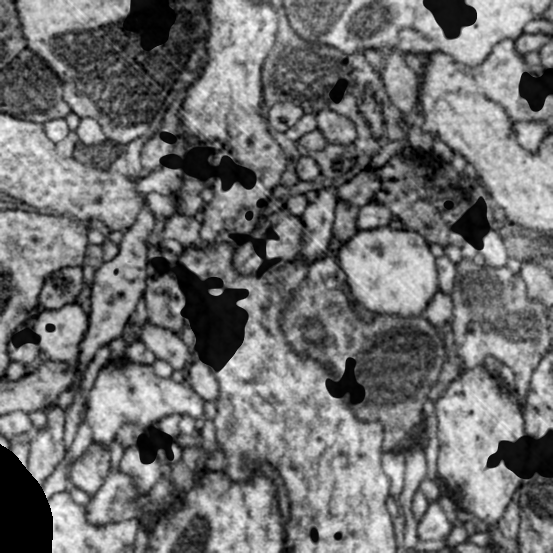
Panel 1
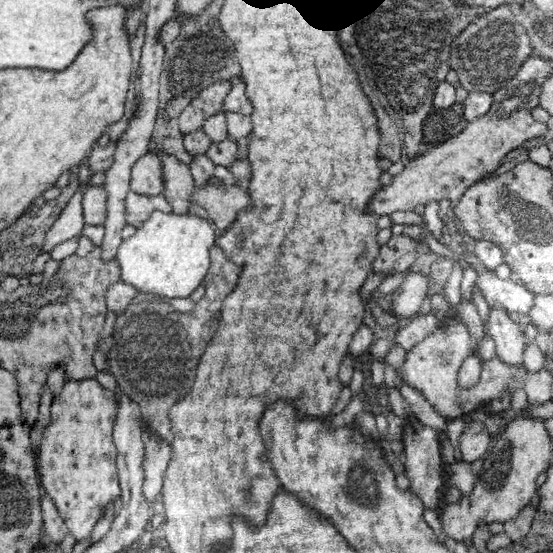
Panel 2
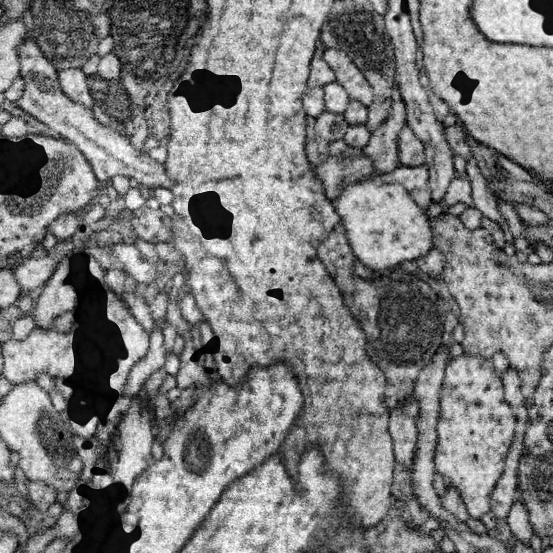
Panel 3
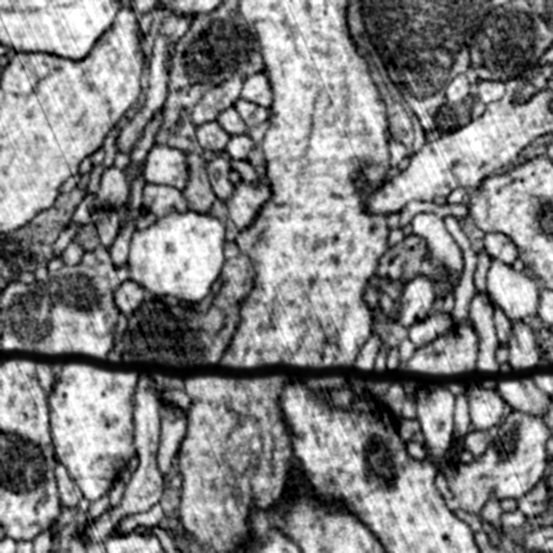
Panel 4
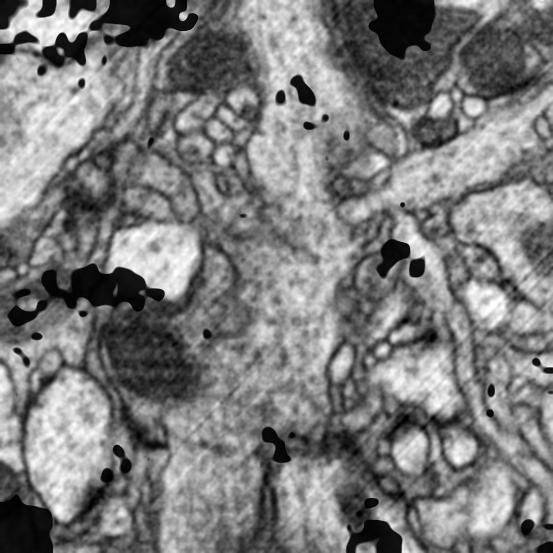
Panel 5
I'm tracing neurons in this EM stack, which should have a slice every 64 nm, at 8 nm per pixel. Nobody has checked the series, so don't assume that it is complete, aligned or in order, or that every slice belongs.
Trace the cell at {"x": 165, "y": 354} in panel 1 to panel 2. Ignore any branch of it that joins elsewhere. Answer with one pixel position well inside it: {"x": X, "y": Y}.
{"x": 406, "y": 303}

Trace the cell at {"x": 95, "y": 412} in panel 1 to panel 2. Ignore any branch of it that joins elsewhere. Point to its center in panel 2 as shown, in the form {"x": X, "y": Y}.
{"x": 432, "y": 368}

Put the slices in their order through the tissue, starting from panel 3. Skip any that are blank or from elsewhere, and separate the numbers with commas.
3, 2, 4, 5, 1

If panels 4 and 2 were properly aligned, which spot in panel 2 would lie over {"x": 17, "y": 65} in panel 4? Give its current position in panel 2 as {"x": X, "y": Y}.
{"x": 1, "y": 77}

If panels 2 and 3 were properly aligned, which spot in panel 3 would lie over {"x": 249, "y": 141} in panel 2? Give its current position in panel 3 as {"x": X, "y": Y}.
{"x": 304, "y": 117}

